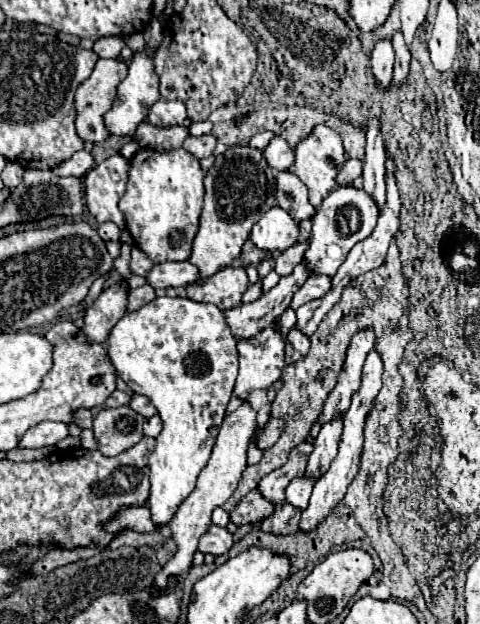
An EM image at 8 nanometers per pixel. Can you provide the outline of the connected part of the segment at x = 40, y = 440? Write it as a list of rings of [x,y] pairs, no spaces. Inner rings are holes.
[[[41,422],[33,426],[23,438],[21,438],[21,448],[43,448],[43,446],[55,446],[63,438],[69,436],[67,424],[63,422]]]

